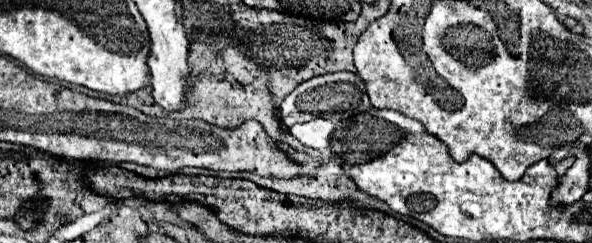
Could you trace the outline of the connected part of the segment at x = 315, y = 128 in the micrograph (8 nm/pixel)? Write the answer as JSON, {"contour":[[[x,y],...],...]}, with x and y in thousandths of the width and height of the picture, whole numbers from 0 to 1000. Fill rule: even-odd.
{"contour":[[[530,486],[524,502],[514,510],[500,510],[497,527],[490,527],[490,543],[520,609],[527,617],[544,617],[557,601],[557,568],[561,543],[568,535],[568,510],[561,494],[551,486]]]}

